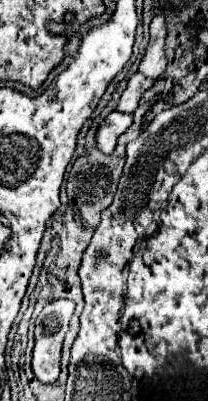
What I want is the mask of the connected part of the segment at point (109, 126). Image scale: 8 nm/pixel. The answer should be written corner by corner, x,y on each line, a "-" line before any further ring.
110,112
104,122
100,124
96,132
96,142
98,150
102,154
110,154
116,148
116,140
120,134
126,132
126,128
132,124
132,114
120,114
120,112

